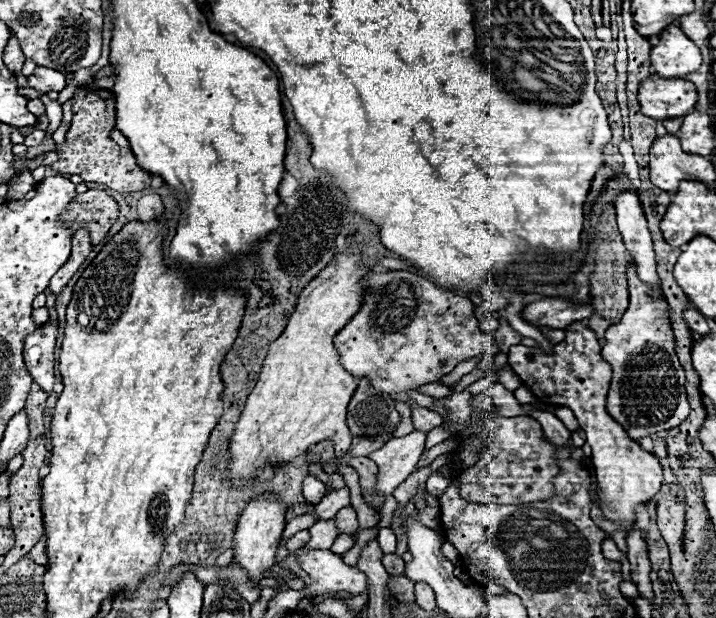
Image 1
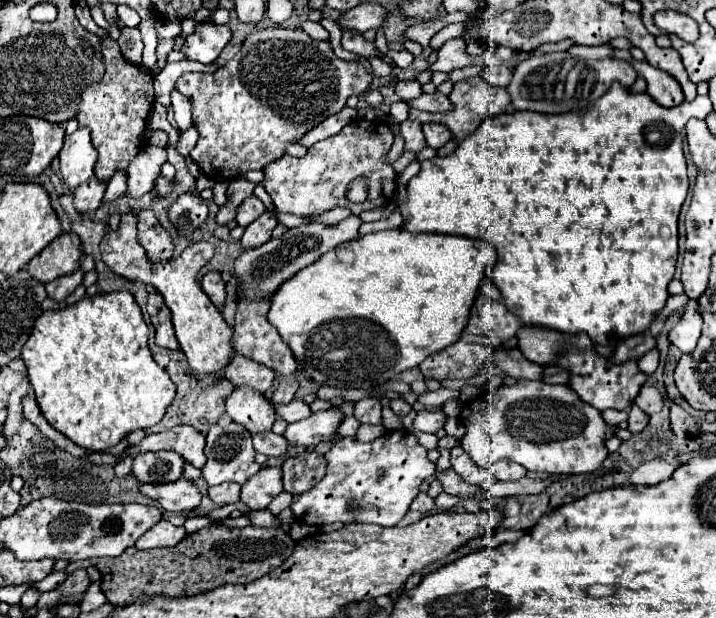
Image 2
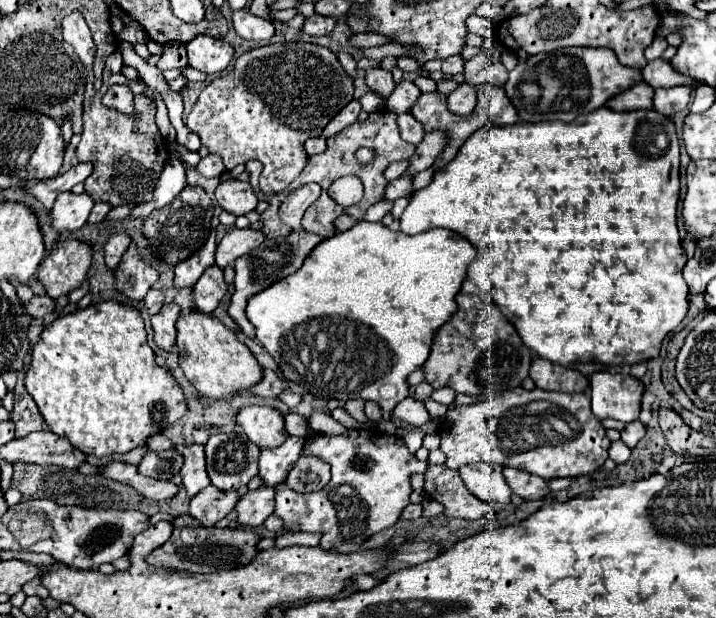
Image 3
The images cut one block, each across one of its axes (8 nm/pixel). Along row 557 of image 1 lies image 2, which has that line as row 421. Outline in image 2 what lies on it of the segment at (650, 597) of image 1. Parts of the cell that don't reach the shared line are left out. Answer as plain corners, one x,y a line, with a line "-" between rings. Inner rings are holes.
632,404
632,410
630,410
630,414
628,414
628,430
630,430
632,434
638,434
638,432
642,432
642,430
646,428
648,420
650,420
650,418
648,418
636,404

